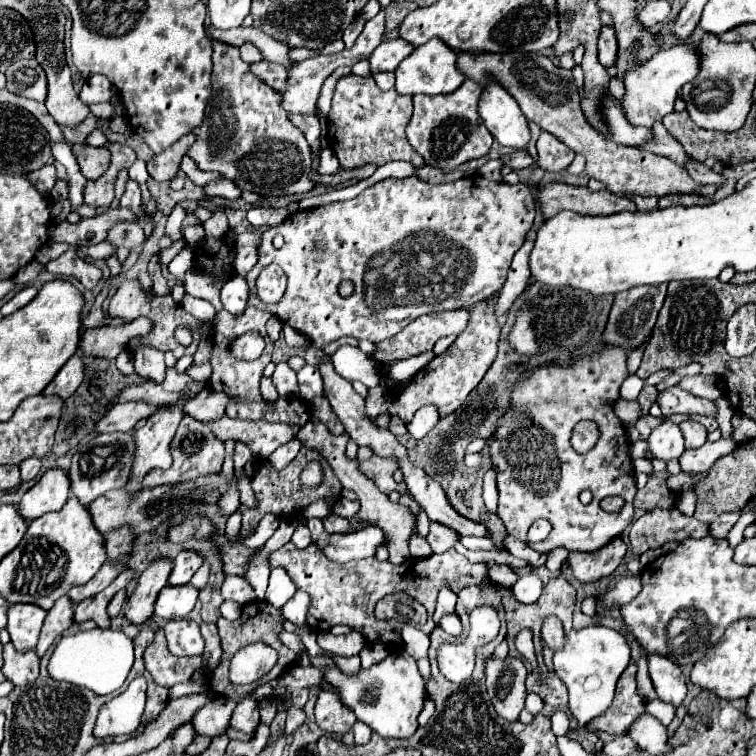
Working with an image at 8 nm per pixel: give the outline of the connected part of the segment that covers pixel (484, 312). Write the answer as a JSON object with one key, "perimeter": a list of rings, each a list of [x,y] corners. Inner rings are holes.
{"perimeter":[[[485,300],[479,302],[471,310],[471,320],[469,320],[467,328],[457,336],[455,344],[441,356],[435,356],[423,370],[419,370],[409,380],[409,386],[393,398],[389,412],[393,416],[399,416],[405,424],[411,422],[419,408],[429,403],[437,404],[441,418],[455,412],[465,402],[469,392],[481,382],[487,368],[493,364],[495,354],[497,354],[499,332],[501,332],[501,326],[497,324],[497,320],[493,316],[493,308],[487,310],[487,302]],[[437,370],[439,370],[439,380],[437,380],[437,374],[433,374]]]}

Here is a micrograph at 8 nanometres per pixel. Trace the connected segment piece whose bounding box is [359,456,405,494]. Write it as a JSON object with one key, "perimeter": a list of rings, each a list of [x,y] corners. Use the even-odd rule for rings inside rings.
{"perimeter":[[[373,456],[367,462],[359,462],[361,470],[379,486],[379,490],[383,494],[389,494],[391,490],[399,490],[403,492],[405,488],[395,488],[395,480],[393,480],[393,472],[399,470],[399,460],[397,458],[381,458],[381,456]]]}

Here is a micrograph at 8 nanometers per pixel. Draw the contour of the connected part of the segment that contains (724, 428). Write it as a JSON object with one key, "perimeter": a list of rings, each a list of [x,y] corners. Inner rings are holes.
{"perimeter":[[[726,397],[719,398],[715,401],[717,404],[717,416],[716,420],[719,425],[719,430],[721,430],[721,438],[733,438],[733,428],[731,428],[731,418],[734,414],[734,409],[732,404]]]}

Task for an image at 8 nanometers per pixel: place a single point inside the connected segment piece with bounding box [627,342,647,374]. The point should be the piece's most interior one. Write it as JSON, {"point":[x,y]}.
{"point":[634,360]}

